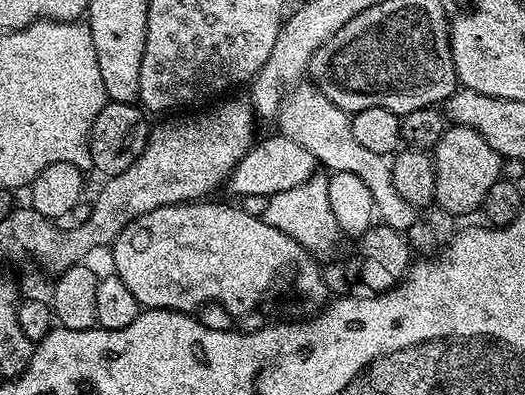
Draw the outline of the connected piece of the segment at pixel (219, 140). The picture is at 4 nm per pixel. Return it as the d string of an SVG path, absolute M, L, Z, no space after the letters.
M244 97L230 99L200 115L194 115L168 121L157 128L155 126L149 132L143 153L132 166L104 181L90 215L85 221L74 225L78 233L71 233L68 227L63 228L66 234L66 268L79 264L88 249L111 246L116 235L132 219L156 207L203 200L229 180L236 163L254 144L256 114L253 105Z

